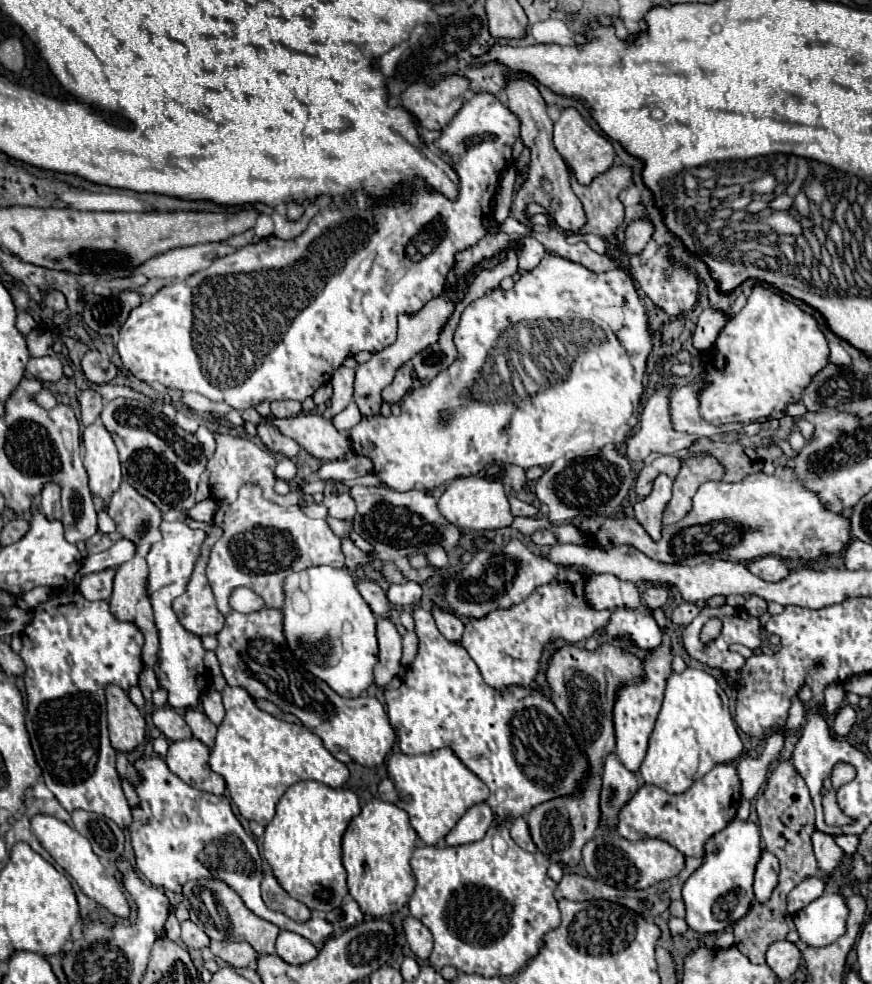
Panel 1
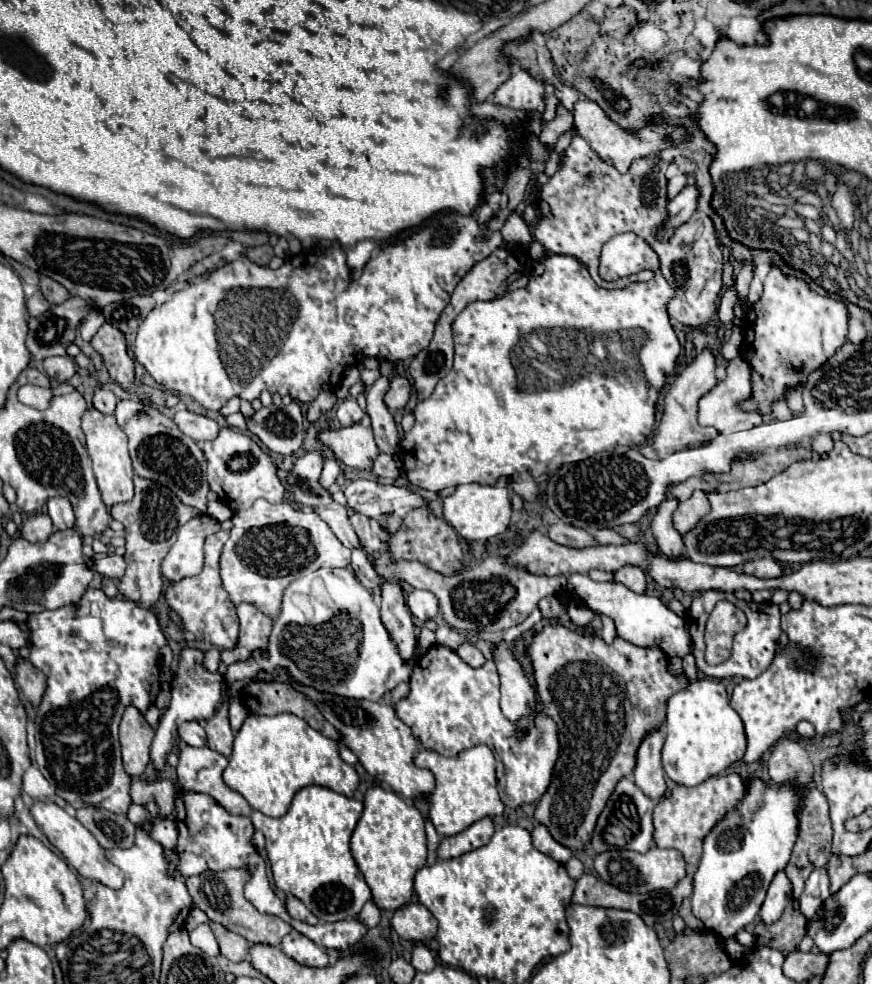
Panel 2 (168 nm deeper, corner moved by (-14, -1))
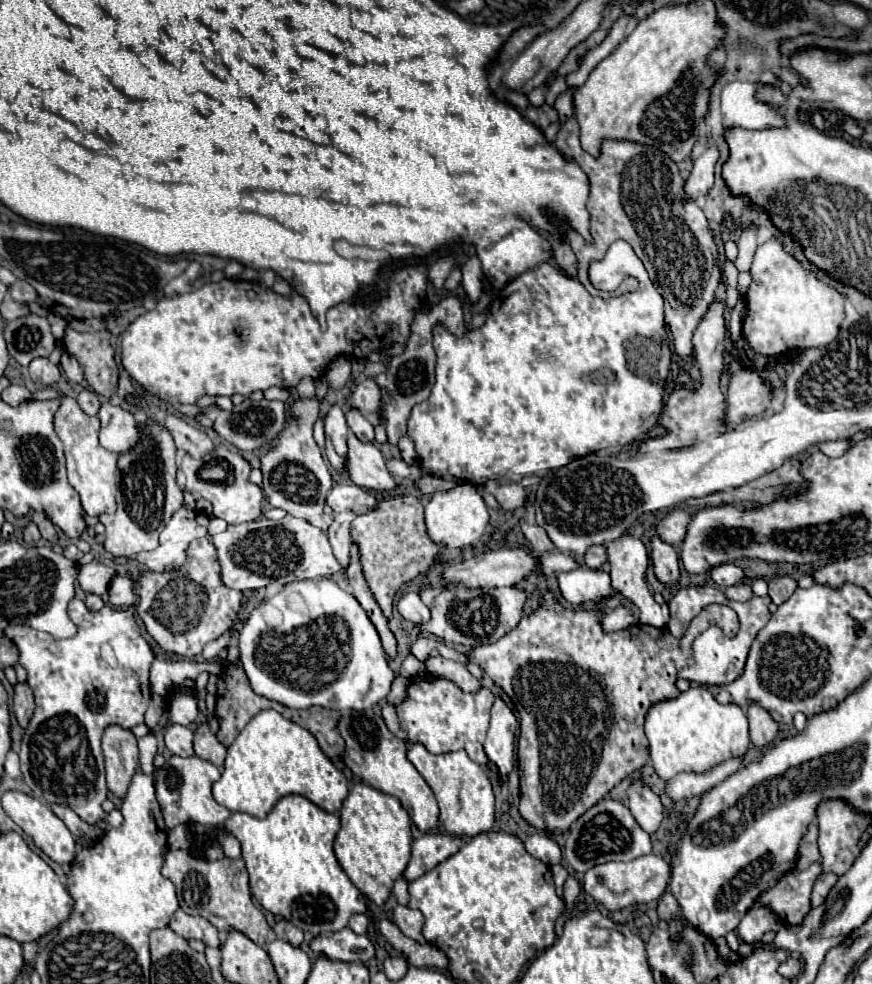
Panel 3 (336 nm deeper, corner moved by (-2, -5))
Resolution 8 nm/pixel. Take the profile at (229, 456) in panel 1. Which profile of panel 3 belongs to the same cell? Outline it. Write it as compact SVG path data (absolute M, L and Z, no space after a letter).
M218 447L216 453L220 459L224 459L230 465L230 481L228 483L218 483L218 481L202 481L198 477L198 471L202 467L202 459L192 459L190 455L184 455L182 459L182 473L184 473L184 491L192 493L192 495L200 495L204 499L208 499L214 507L214 515L224 519L228 525L236 525L236 523L246 523L246 521L254 521L262 515L262 489L258 485L252 485L248 481L250 475L250 463L238 455L228 451L226 447Z

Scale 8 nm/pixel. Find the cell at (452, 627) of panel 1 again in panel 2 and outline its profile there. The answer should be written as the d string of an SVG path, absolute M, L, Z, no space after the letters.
M462 643L460 647L458 647L458 655L468 663L468 665L472 665L472 667L480 667L480 665L484 665L484 655L480 653L480 649L476 647L476 645L472 645L472 643Z

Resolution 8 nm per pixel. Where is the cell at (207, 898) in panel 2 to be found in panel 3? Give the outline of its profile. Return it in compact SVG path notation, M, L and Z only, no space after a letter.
M170 849L166 855L166 863L162 867L162 875L168 877L176 885L180 907L190 915L200 915L208 919L220 935L224 935L228 929L236 929L244 935L248 935L256 945L264 945L272 929L268 927L262 911L252 903L250 887L248 887L248 873L244 867L244 861L238 859L218 859L208 861L194 857L188 851L182 849Z

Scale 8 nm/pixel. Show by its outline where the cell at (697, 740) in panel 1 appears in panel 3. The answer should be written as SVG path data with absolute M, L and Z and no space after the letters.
M690 687L678 699L652 705L646 717L646 737L652 765L664 781L682 771L708 771L732 757L742 759L750 749L746 713L734 703L718 703L704 687Z

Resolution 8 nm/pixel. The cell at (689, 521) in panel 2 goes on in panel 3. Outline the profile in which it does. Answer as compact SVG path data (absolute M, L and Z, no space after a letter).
M674 509L672 513L668 513L668 517L664 517L664 519L656 525L656 533L658 533L658 537L660 537L664 543L668 543L668 545L672 545L672 547L678 547L678 545L684 541L684 537L686 537L686 527L688 527L690 519L692 519L692 517L690 517L686 511Z

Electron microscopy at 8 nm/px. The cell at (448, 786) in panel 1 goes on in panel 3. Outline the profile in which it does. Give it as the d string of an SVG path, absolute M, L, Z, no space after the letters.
M414 743L408 749L410 763L420 771L420 775L426 779L430 789L434 791L434 797L440 807L440 821L446 833L450 835L480 835L484 831L490 831L494 825L494 793L492 783L486 775L486 771L474 763L466 751L454 751L454 753L442 753L432 755L426 751L422 743Z

